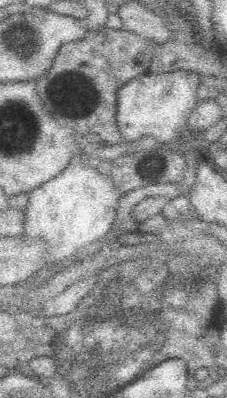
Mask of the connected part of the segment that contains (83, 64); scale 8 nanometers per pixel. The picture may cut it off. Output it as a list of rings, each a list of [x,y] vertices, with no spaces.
[[[107,27],[99,31],[88,30],[85,37],[79,41],[61,44],[49,71],[41,79],[35,81],[37,93],[39,93],[45,109],[59,123],[69,126],[73,132],[80,132],[93,141],[103,140],[107,146],[127,145],[127,141],[122,139],[119,124],[117,124],[117,116],[115,116],[117,115],[117,93],[124,83],[149,72],[151,57],[153,57],[153,51],[157,46],[155,42],[125,29],[118,30]]]

